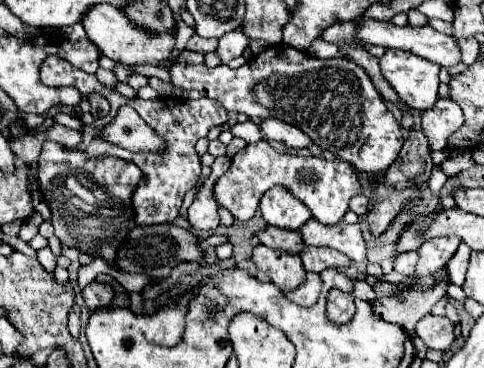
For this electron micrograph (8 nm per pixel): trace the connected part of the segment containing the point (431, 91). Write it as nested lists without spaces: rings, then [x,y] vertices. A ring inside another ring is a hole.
[[[386,50],[386,54],[380,58],[380,68],[382,68],[384,78],[390,82],[390,86],[396,90],[396,94],[408,108],[422,112],[434,106],[434,102],[438,100],[438,84],[440,84],[438,64],[418,58],[414,54],[406,54],[404,50]]]

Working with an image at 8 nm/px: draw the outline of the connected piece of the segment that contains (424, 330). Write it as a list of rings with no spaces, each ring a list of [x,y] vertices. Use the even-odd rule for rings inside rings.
[[[428,314],[416,324],[416,334],[432,350],[448,350],[454,342],[454,324],[446,316]]]

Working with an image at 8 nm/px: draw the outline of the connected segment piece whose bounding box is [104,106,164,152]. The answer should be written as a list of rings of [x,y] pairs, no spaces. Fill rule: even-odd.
[[[122,106],[118,110],[114,122],[104,128],[104,136],[114,144],[124,146],[126,150],[150,152],[164,148],[154,130],[150,130],[150,126],[146,126],[130,106]]]

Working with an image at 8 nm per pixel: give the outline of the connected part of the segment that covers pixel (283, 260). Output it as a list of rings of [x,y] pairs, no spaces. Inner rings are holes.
[[[258,244],[252,248],[252,262],[260,272],[268,274],[280,290],[294,290],[306,280],[306,270],[298,254],[286,254],[286,250]]]

